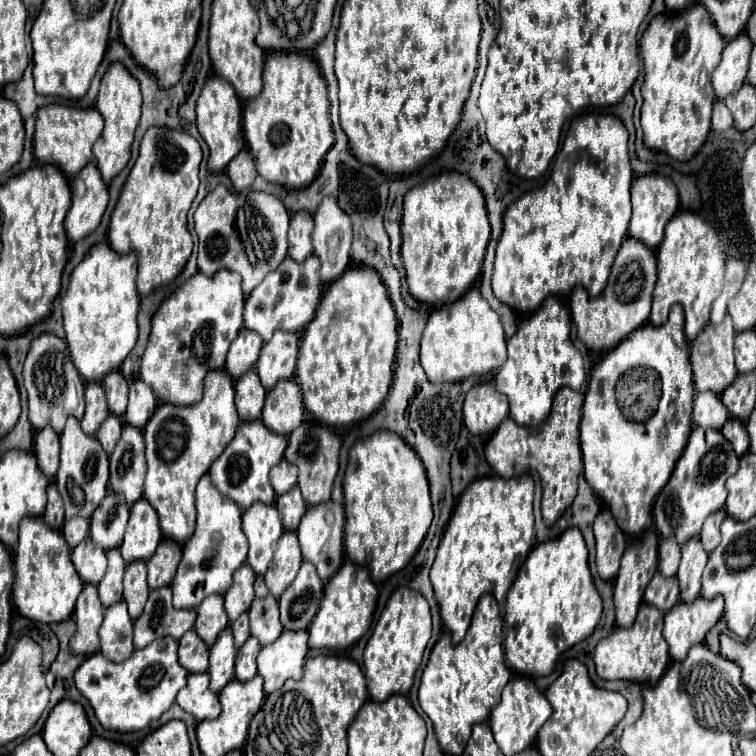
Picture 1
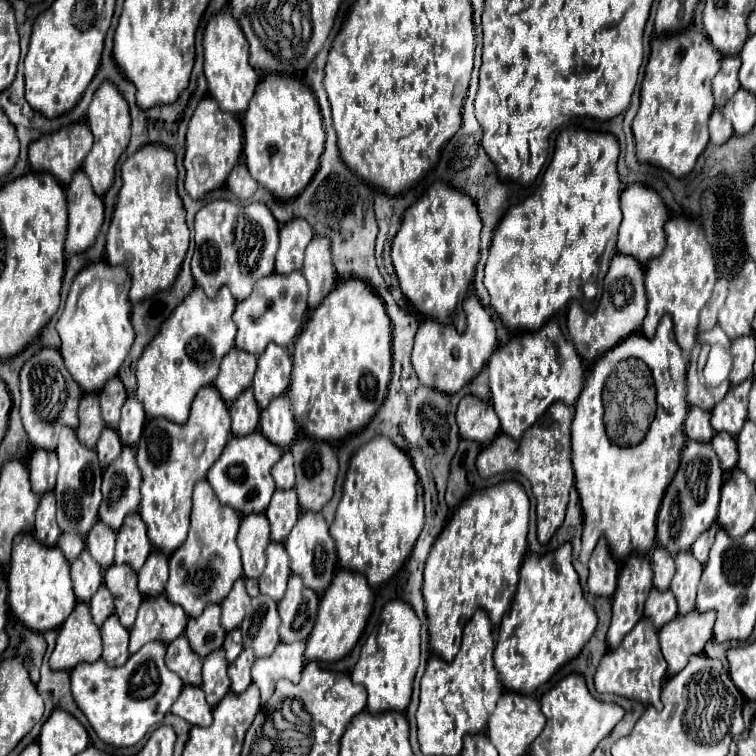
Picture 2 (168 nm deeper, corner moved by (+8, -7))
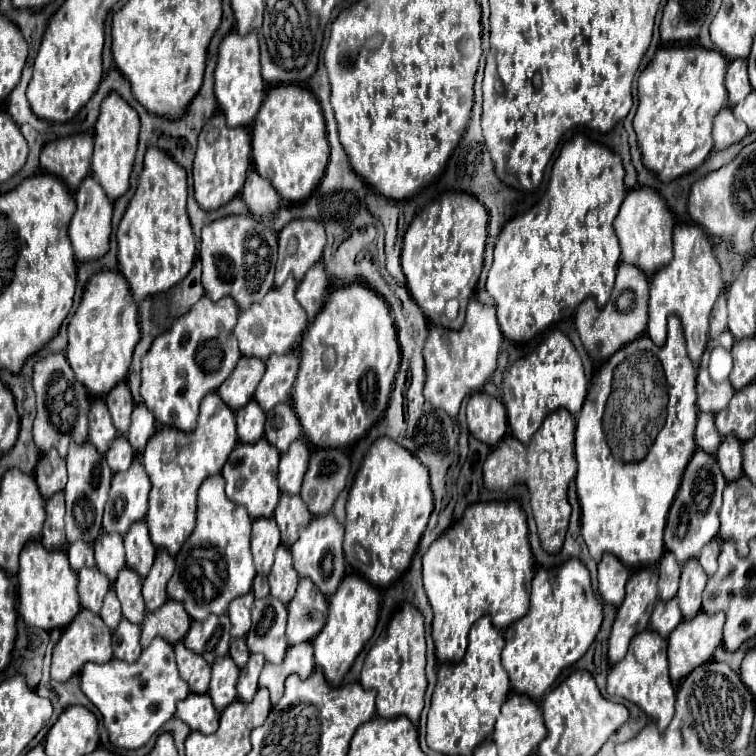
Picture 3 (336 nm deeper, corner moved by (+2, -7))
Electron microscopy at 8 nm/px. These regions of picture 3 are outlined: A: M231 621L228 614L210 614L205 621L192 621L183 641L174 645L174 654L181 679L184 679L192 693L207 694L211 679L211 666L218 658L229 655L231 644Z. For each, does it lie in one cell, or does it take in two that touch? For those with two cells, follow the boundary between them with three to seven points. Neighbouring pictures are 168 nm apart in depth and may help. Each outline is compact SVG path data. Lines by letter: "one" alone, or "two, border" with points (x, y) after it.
A: two, border (183, 641), (187, 647), (199, 654), (210, 666)

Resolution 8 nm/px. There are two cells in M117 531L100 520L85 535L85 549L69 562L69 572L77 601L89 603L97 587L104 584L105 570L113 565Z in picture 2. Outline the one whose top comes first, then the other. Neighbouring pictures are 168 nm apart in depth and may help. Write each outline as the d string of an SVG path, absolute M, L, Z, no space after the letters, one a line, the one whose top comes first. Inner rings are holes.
M100 520L94 523L92 530L85 535L85 548L103 570L113 565L117 531Z
M85 548L76 559L69 562L69 572L77 601L89 603L97 587L104 584L105 570Z

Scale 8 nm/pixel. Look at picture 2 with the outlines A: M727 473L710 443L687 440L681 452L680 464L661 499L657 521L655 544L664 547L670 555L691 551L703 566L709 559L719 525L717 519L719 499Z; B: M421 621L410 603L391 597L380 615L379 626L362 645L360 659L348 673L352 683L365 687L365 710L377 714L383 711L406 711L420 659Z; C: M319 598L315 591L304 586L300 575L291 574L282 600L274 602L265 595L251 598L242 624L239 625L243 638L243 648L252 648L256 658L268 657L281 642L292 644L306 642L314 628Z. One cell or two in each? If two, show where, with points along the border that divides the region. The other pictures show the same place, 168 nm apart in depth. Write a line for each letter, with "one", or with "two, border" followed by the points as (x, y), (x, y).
A: two, border (714, 521), (691, 545), (691, 550)
B: one
C: two, border (277, 602), (276, 610), (280, 619), (277, 633), (281, 641)

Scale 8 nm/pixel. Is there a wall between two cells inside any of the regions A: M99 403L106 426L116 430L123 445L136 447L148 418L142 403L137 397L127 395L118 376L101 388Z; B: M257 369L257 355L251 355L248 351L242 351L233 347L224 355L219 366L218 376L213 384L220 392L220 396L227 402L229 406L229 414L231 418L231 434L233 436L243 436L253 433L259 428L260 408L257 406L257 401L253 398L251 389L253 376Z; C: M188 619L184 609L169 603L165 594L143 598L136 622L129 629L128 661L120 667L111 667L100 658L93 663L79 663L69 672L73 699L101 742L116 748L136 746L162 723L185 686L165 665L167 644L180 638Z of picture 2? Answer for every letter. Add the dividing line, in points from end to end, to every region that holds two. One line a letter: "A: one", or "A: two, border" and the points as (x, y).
A: two, border (128, 396), (122, 403), (116, 429)
B: two, border (250, 387), (245, 387), (228, 404)
C: two, border (166, 644), (160, 641), (151, 641), (130, 654)

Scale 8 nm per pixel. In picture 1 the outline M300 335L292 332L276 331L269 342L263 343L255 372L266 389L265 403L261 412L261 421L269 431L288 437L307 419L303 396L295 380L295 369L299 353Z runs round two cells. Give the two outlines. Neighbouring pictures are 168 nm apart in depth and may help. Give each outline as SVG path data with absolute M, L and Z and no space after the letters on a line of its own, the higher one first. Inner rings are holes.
M276 331L269 342L263 343L255 372L266 391L279 380L295 378L300 335Z
M295 378L279 380L267 391L261 421L269 431L288 437L306 419L303 396Z

